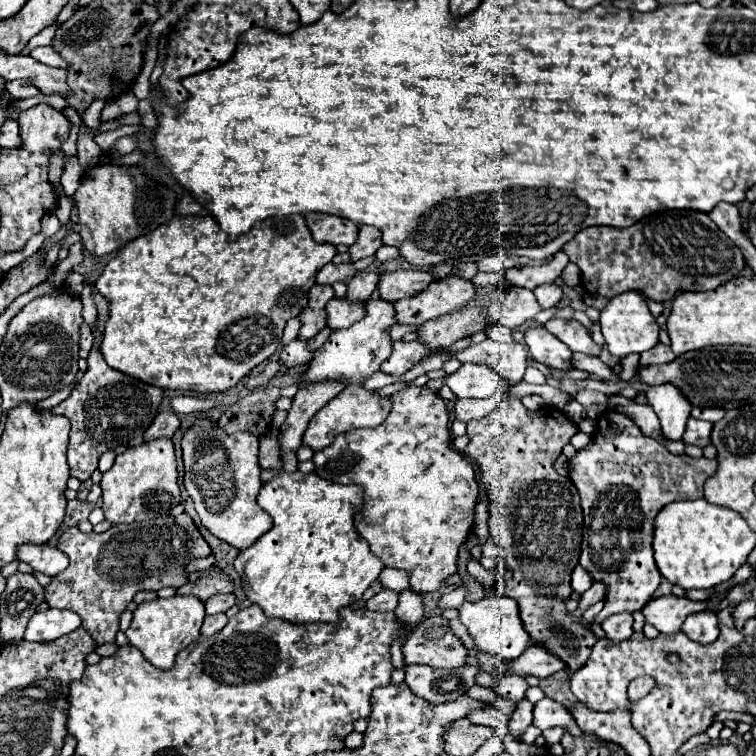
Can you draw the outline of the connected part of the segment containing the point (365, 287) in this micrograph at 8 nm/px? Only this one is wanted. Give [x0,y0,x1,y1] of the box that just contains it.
[344,272,378,302]

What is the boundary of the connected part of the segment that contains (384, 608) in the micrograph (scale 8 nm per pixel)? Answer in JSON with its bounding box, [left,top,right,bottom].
[366,590,398,612]

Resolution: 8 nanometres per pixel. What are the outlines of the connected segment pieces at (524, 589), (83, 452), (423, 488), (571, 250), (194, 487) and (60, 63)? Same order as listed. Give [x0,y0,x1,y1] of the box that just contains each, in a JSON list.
[[464,398,598,674],[52,292,164,482],[314,386,478,592],[562,210,746,302],[182,418,272,550],[30,46,68,68]]

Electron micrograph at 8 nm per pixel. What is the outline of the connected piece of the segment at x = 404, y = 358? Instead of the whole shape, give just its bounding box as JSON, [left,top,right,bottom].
[380,340,436,376]

